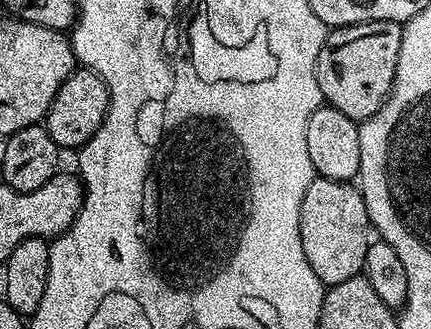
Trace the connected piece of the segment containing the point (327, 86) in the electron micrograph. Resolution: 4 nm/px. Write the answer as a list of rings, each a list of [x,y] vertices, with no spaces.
[[[369,21],[328,30],[325,45],[321,45],[321,53],[315,62],[320,96],[350,119],[366,121],[373,117],[391,94],[402,36],[403,23],[393,21]]]

